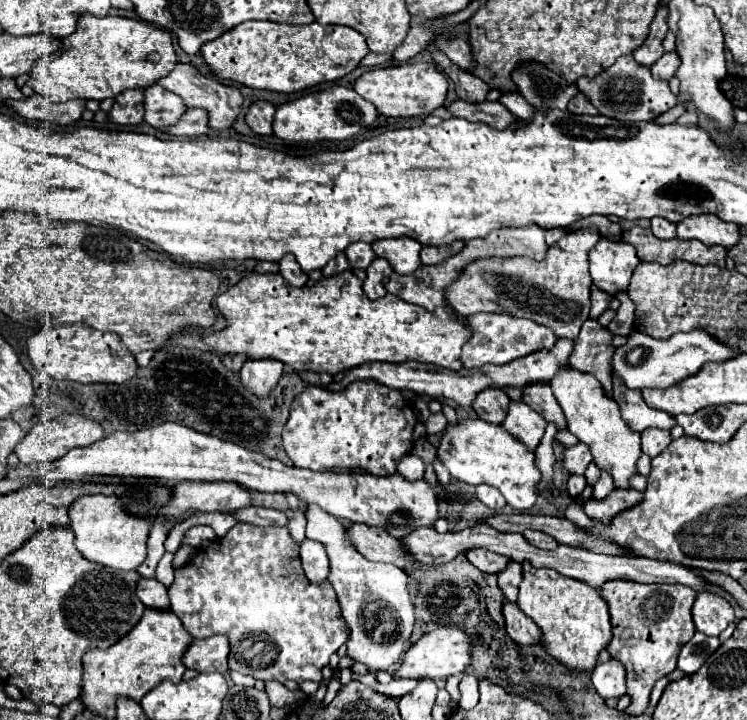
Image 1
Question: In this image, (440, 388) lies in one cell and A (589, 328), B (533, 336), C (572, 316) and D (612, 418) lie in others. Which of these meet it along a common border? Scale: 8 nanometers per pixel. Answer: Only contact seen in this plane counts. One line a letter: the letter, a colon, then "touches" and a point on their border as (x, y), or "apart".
A: touches (570, 353)
B: touches (513, 360)
C: touches (566, 338)
D: touches (555, 374)

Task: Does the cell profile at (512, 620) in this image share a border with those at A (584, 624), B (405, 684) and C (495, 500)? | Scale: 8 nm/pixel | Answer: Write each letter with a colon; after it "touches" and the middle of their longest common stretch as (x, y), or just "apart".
A: touches (531, 619)
B: apart
C: apart

